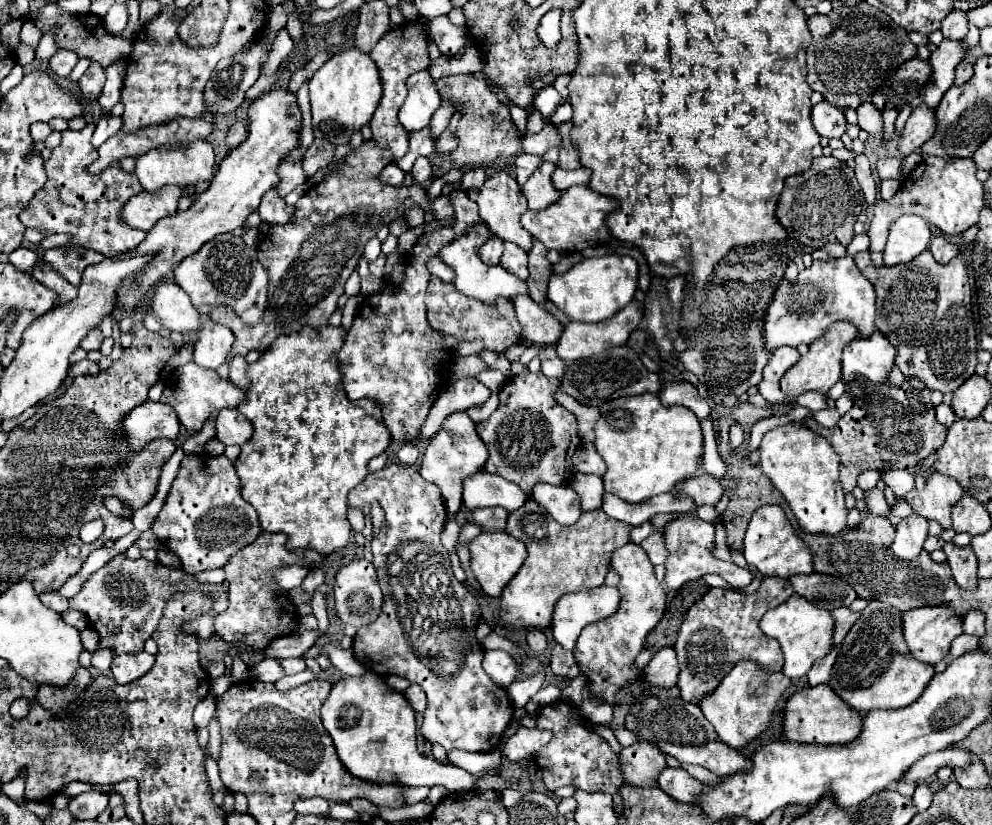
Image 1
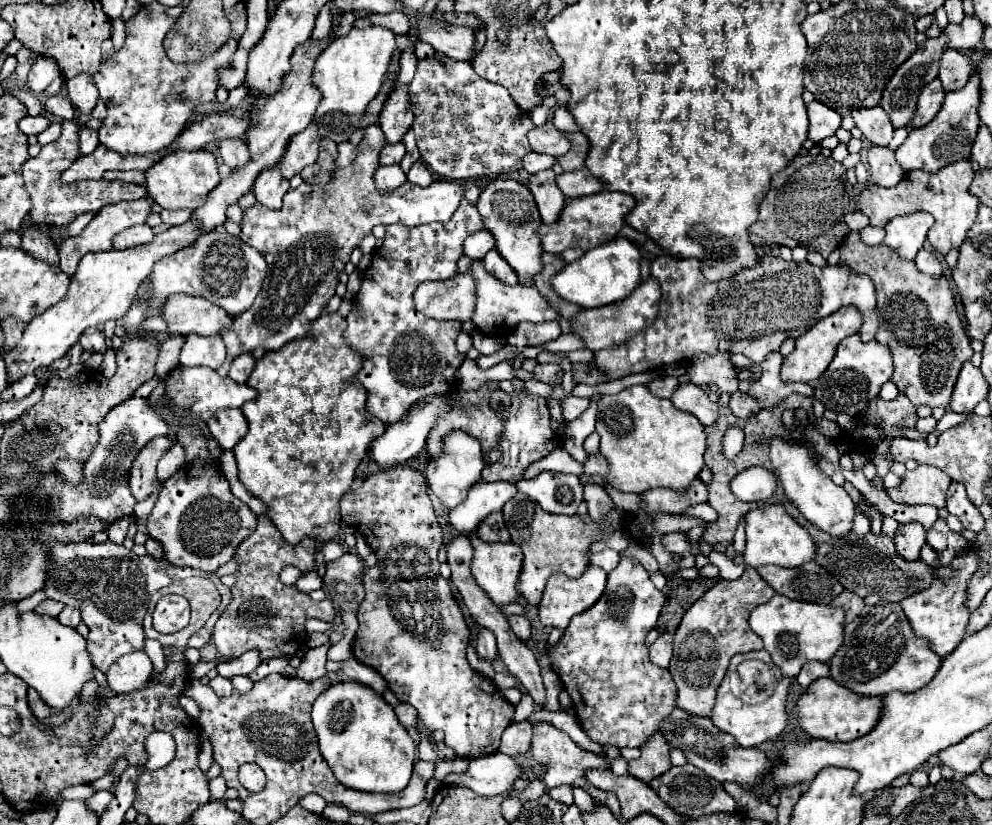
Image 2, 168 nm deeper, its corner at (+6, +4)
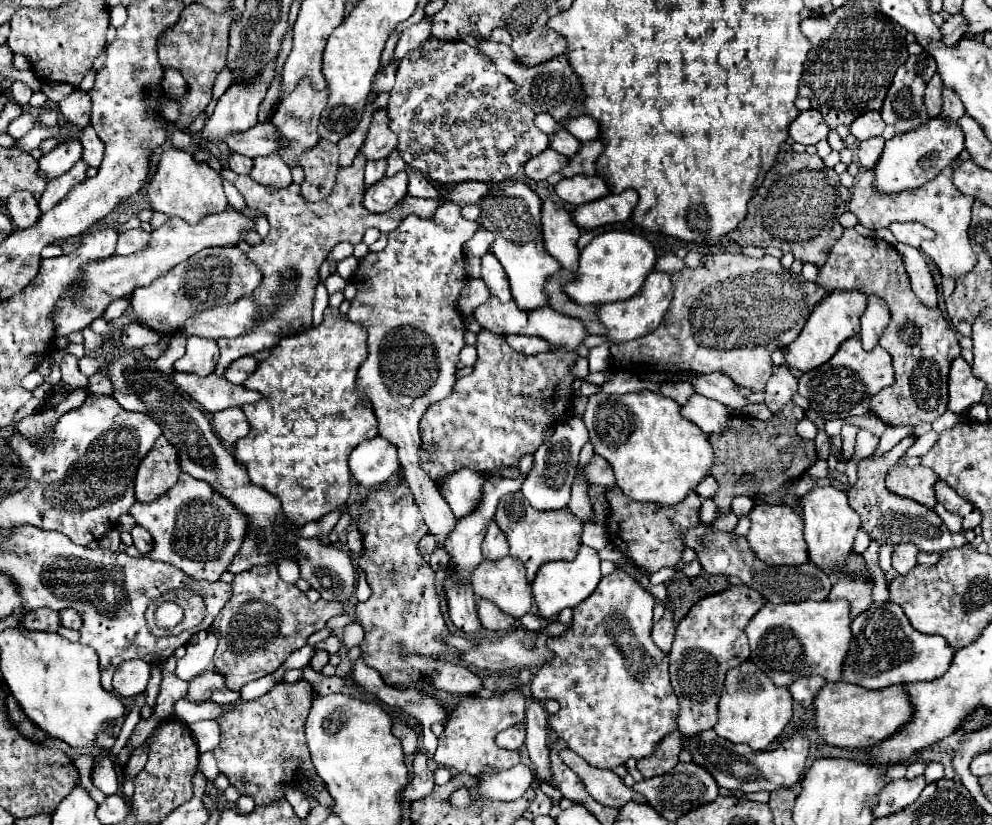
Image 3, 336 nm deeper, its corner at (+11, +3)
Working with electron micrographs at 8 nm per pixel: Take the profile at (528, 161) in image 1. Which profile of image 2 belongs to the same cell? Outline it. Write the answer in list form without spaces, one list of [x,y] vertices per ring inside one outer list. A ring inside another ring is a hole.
[[[530,152],[530,154],[522,160],[522,168],[524,168],[528,174],[536,174],[536,172],[540,172],[540,170],[550,168],[554,162],[556,162],[554,156],[544,156],[544,154]]]

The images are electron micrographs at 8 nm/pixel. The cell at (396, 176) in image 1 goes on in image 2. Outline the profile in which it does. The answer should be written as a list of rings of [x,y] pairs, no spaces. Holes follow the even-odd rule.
[[[394,164],[394,166],[378,166],[378,170],[374,174],[374,180],[376,180],[376,188],[380,192],[388,192],[388,190],[398,188],[402,182],[406,182],[406,174],[400,170],[398,164]]]

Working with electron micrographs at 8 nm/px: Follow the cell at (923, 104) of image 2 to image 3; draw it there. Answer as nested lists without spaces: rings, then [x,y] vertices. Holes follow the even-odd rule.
[[[935,73],[925,89],[925,105],[927,105],[927,111],[931,117],[937,117],[941,113],[941,105],[943,105],[941,89],[943,89],[943,83],[941,83],[939,75]]]

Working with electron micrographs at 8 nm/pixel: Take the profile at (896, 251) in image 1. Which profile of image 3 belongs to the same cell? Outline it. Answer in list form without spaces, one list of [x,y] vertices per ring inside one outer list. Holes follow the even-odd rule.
[[[893,223],[889,225],[889,229],[897,241],[911,247],[919,247],[923,239],[933,239],[933,231],[921,223]]]

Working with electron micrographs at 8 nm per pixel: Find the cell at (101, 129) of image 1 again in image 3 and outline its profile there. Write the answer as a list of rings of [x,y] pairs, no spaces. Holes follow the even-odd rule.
[[[77,139],[59,143],[51,153],[47,153],[39,159],[39,169],[37,169],[39,175],[43,173],[47,177],[47,181],[63,175],[73,163],[77,163],[81,159],[81,151],[83,151],[83,145]]]

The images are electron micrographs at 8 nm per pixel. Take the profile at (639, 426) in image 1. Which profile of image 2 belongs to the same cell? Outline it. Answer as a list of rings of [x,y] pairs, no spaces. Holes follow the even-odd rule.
[[[642,384],[598,400],[596,432],[600,434],[600,454],[608,460],[608,482],[620,492],[646,492],[652,488],[686,490],[704,466],[706,434],[704,426],[688,412],[650,394]]]

